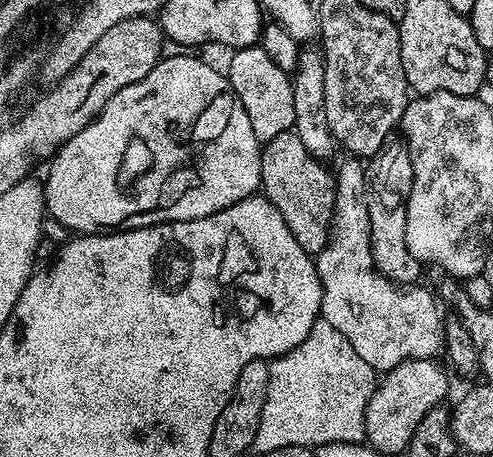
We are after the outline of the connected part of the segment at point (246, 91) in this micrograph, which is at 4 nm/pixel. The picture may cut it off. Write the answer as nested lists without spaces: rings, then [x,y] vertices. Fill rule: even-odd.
[[[260,44],[236,50],[229,61],[227,76],[233,93],[243,103],[243,111],[247,111],[247,119],[251,119],[251,131],[255,131],[255,139],[262,143],[275,139],[275,135],[283,135],[293,129],[295,123],[295,95],[290,74],[283,72],[279,65],[261,49]]]

